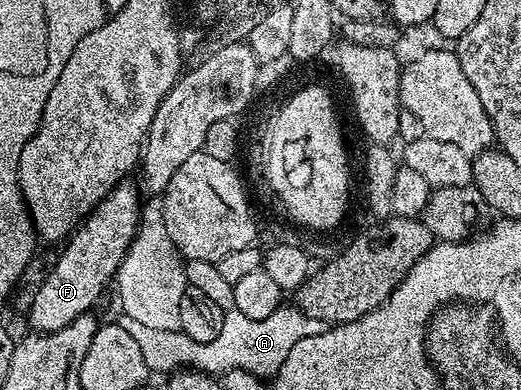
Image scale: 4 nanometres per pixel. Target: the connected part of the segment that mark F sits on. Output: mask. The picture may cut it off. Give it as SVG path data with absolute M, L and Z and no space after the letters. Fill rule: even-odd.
M129 184L116 185L64 242L65 250L56 254L53 269L46 275L43 287L36 292L35 301L27 312L30 330L54 333L69 325L79 315L90 312L105 284L114 280L137 230L137 222L141 220L143 201L138 186Z

